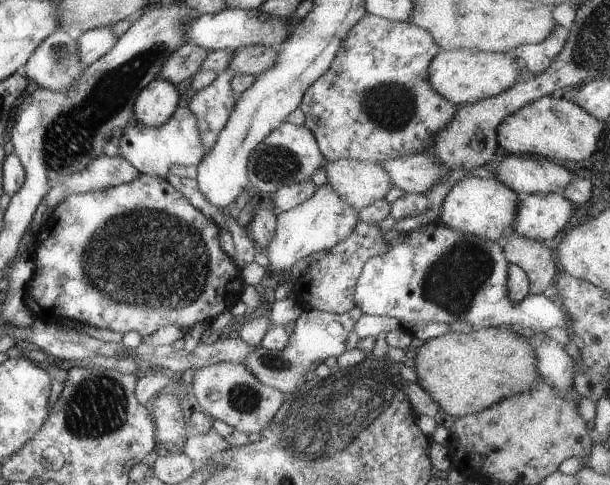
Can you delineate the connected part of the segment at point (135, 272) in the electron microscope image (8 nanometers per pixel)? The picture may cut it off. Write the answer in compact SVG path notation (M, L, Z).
M139 173L138 178L130 182L110 187L101 191L88 191L85 193L72 193L64 197L64 200L56 205L41 224L35 236L35 248L33 258L35 260L36 273L28 283L25 303L32 311L34 318L42 322L57 323L62 319L66 321L80 322L82 325L90 324L104 330L112 330L126 334L135 330L142 337L151 335L159 328L168 324L189 332L196 324L203 324L205 331L209 331L212 321L223 312L231 308L241 300L241 294L245 287L241 270L234 264L233 259L220 247L220 229L217 224L208 218L201 210L192 206L188 199L178 192L165 178Z

